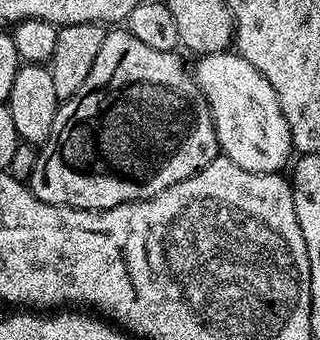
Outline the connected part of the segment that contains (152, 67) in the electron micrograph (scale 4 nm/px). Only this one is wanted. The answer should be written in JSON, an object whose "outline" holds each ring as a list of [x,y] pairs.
{"outline":[[[109,31],[101,49],[98,50],[98,59],[94,59],[94,67],[90,67],[90,75],[86,75],[86,83],[78,87],[78,91],[71,99],[61,101],[60,108],[54,115],[54,127],[50,127],[50,135],[44,140],[43,145],[39,146],[34,171],[30,178],[32,194],[42,199],[42,203],[65,205],[71,209],[109,209],[118,207],[122,203],[156,197],[158,191],[166,191],[166,187],[174,187],[174,183],[190,179],[190,175],[202,171],[202,167],[206,167],[213,159],[221,156],[210,107],[196,85],[195,76],[190,72],[189,66],[188,69],[184,66],[180,55],[176,51],[154,51],[151,47],[146,47],[146,43],[134,39],[134,35],[130,35],[127,31]]]}

